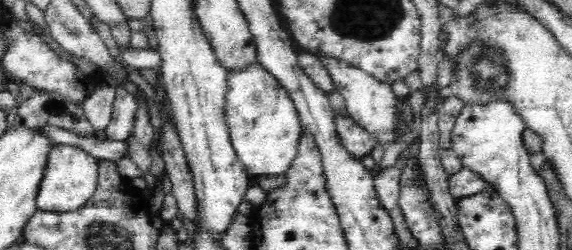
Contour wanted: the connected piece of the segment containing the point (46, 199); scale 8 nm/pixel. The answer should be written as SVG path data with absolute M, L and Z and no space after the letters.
M57 144L50 152L50 160L40 183L36 198L37 209L56 213L80 210L94 194L97 184L98 159L80 147Z

